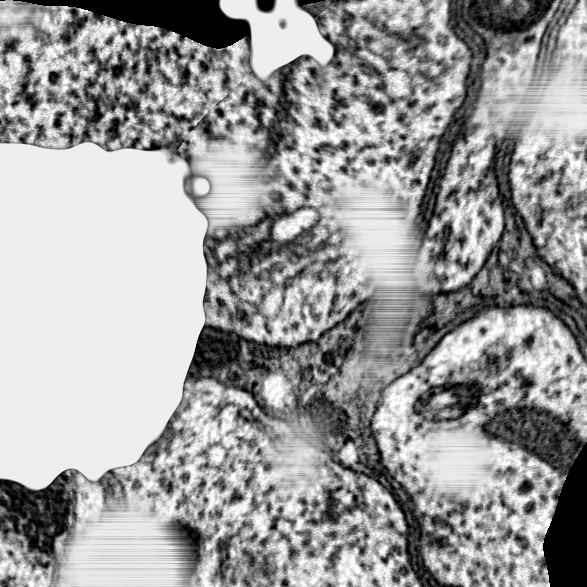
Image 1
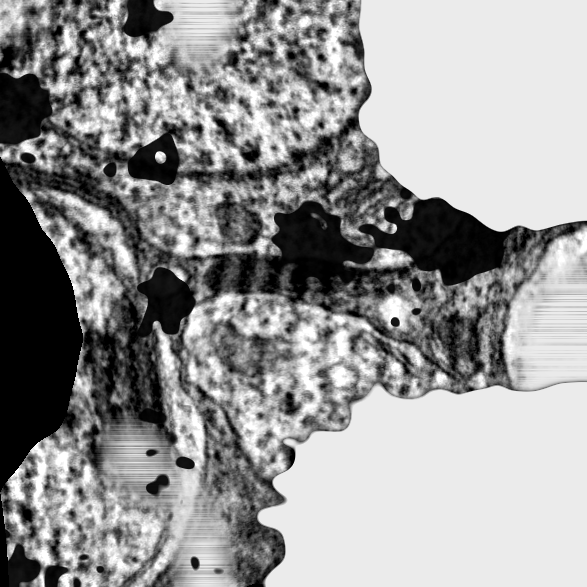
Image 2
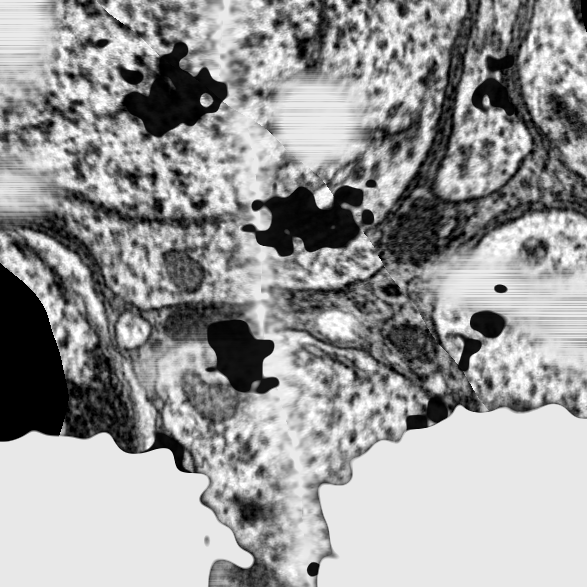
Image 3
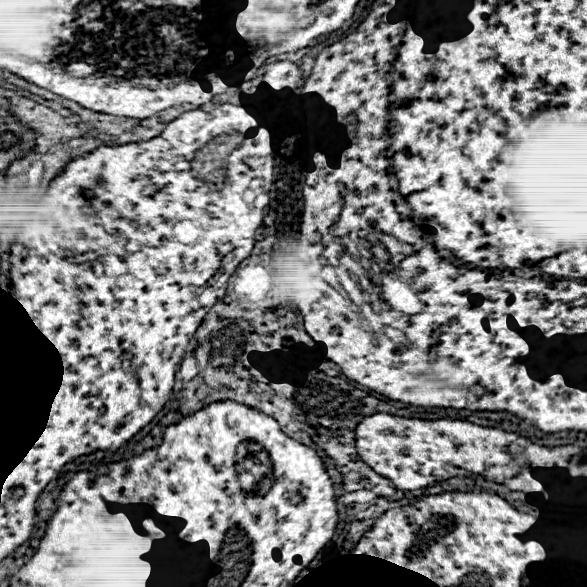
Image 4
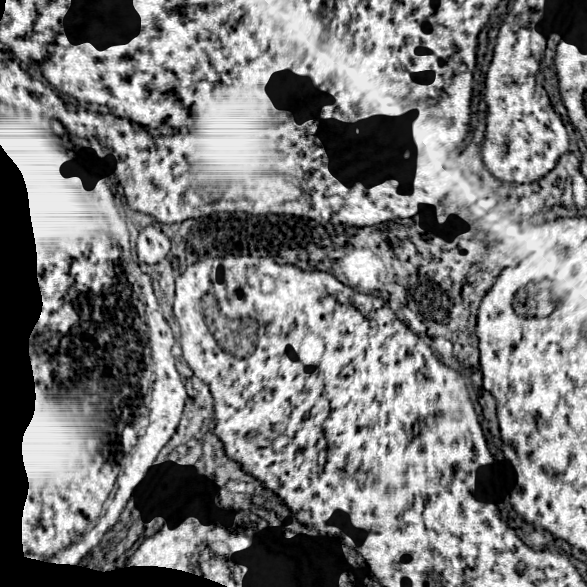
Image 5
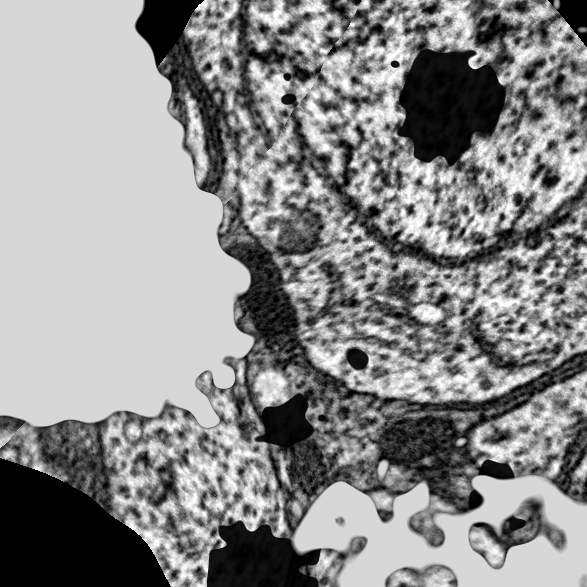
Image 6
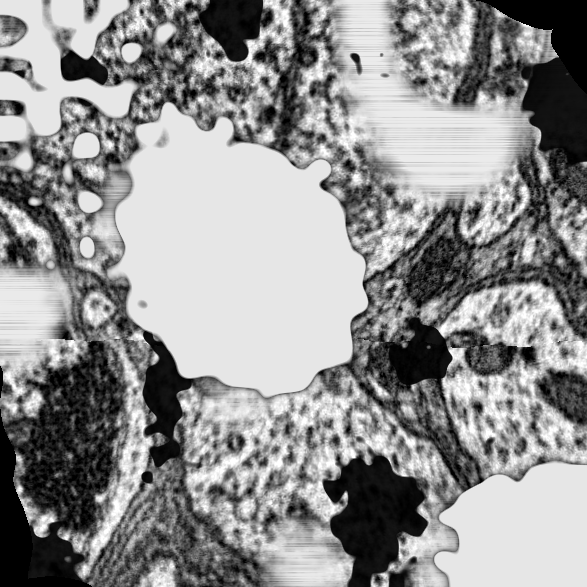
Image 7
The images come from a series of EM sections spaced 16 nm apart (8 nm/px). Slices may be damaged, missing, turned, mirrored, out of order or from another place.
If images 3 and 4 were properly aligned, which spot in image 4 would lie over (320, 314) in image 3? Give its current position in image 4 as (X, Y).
(266, 271)

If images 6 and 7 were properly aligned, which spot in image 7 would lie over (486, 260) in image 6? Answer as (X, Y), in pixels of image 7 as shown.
(298, 116)

